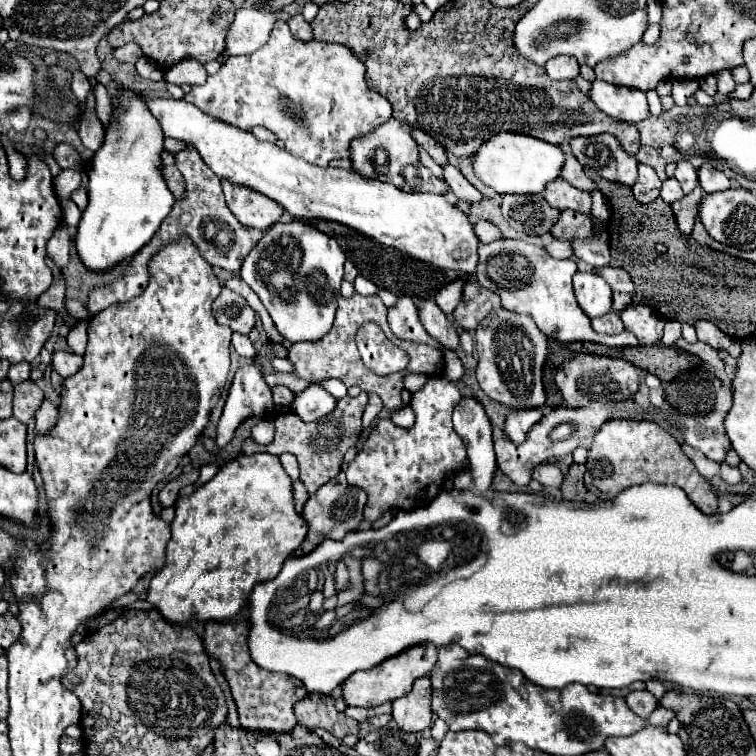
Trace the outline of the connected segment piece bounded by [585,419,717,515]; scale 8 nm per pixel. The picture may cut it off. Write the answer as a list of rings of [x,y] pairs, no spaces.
[[[609,419],[593,439],[587,459],[585,487],[599,499],[611,499],[623,489],[639,483],[667,483],[685,489],[693,505],[705,515],[717,513],[717,495],[711,485],[699,475],[695,465],[683,453],[677,439],[653,421]]]

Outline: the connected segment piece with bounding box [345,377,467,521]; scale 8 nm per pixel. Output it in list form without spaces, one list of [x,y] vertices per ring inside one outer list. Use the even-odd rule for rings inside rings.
[[[431,377],[419,391],[413,393],[411,409],[415,413],[415,425],[409,429],[397,427],[391,419],[381,419],[357,457],[347,467],[347,481],[367,491],[365,519],[375,521],[387,509],[413,509],[425,505],[437,495],[443,477],[465,467],[465,445],[451,425],[451,409],[455,399],[461,399],[459,389],[445,377]]]

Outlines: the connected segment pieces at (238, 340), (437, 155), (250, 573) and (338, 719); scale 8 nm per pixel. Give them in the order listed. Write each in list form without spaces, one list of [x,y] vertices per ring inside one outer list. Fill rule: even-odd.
[[[233,333],[233,347],[241,357],[251,357],[253,359],[257,355],[257,351],[255,351],[255,347],[253,347],[253,343],[251,343],[251,339],[247,335]]]
[[[411,131],[411,135],[413,135],[413,139],[417,141],[417,145],[423,147],[423,149],[431,155],[431,159],[433,159],[435,163],[439,163],[439,165],[447,165],[447,163],[449,163],[445,149],[443,149],[433,137],[427,137],[425,133],[419,133],[419,131]]]
[[[255,453],[255,455],[239,455],[233,461],[227,461],[225,465],[219,467],[217,475],[207,481],[205,485],[201,485],[199,489],[195,489],[195,493],[189,499],[177,499],[175,503],[175,519],[171,521],[171,541],[167,543],[167,561],[163,565],[163,569],[151,579],[149,585],[149,593],[147,593],[147,601],[151,601],[167,621],[171,623],[187,623],[191,619],[197,621],[217,621],[217,619],[229,619],[233,617],[247,601],[247,595],[251,593],[251,589],[261,583],[261,581],[269,581],[273,579],[281,567],[283,561],[301,545],[303,537],[307,535],[307,523],[305,519],[295,511],[293,507],[293,493],[291,493],[291,477],[285,473],[279,457],[269,455],[269,453]]]
[[[307,695],[303,701],[295,703],[295,717],[297,723],[307,727],[307,729],[315,729],[315,727],[323,727],[325,731],[333,733],[335,737],[343,739],[349,733],[359,731],[359,723],[351,721],[351,717],[347,717],[345,713],[335,711],[335,701],[327,695]]]

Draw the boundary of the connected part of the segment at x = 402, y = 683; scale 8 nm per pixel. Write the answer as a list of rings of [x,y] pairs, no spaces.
[[[421,645],[419,649],[409,649],[407,653],[399,653],[399,657],[393,657],[391,661],[383,661],[383,665],[377,665],[369,671],[355,671],[347,681],[343,681],[343,699],[349,707],[377,707],[385,701],[395,701],[399,697],[405,697],[413,681],[429,675],[433,665],[437,661],[437,649],[433,645]]]

